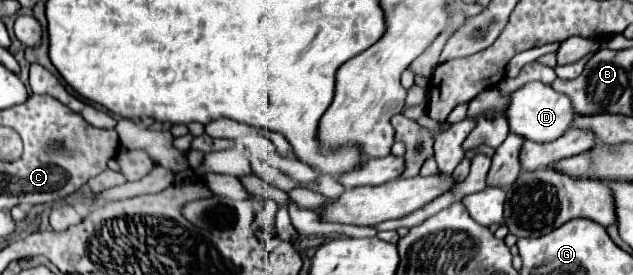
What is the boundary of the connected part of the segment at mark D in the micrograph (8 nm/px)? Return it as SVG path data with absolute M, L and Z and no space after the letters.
M533 81L521 87L519 91L511 93L507 119L509 119L511 133L517 133L529 141L545 143L545 141L555 141L563 133L567 133L567 129L571 127L571 121L575 121L575 109L571 105L571 99L565 93L555 91L551 85Z

